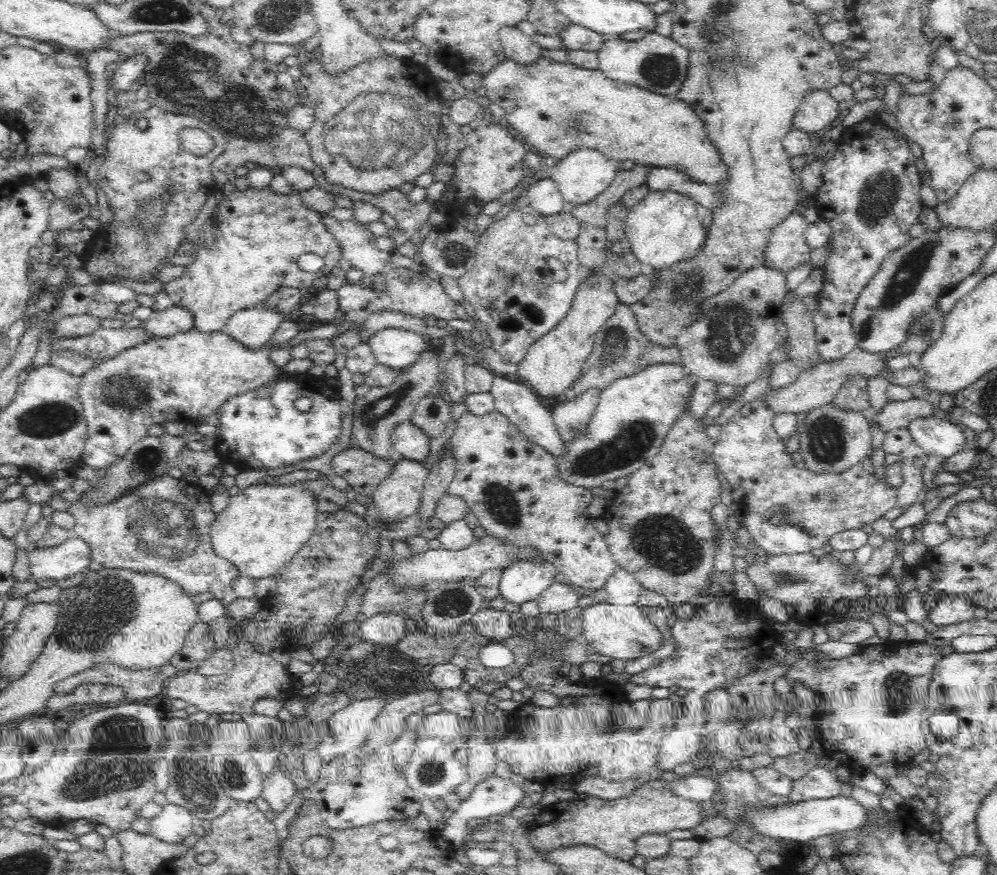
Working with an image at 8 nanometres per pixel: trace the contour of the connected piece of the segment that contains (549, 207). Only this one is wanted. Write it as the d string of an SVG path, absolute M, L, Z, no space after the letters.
M550 177L533 182L523 194L528 198L529 207L544 216L559 214L565 203L559 187Z

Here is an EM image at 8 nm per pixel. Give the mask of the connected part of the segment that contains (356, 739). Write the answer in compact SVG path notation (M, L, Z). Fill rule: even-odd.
M382 698L356 699L329 717L329 733L326 732L319 738L320 743L316 748L321 754L322 762L330 760L336 754L361 747L378 714L388 703L388 700Z

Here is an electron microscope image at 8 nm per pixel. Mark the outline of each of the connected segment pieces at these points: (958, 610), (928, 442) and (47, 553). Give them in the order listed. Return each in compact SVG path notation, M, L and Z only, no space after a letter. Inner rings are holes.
M946 594L939 602L940 604L928 615L936 627L958 624L975 618L974 612L977 606L962 595Z
M933 415L911 420L907 426L912 440L925 454L948 458L964 447L964 434L953 423Z
M80 537L67 538L62 544L46 550L32 549L30 560L30 580L62 580L85 572L92 564L90 547Z

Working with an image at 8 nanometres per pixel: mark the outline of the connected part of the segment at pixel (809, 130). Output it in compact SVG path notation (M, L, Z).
M810 90L798 105L792 129L806 134L826 133L839 118L839 103L826 90Z

